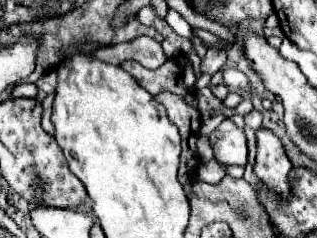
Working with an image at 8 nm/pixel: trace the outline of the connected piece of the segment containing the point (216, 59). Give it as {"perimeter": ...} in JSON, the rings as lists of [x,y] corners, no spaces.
{"perimeter":[[[210,50],[204,56],[204,60],[200,64],[200,70],[206,72],[206,74],[214,74],[214,72],[218,72],[222,68],[222,64],[226,64],[226,54],[222,50]]]}

